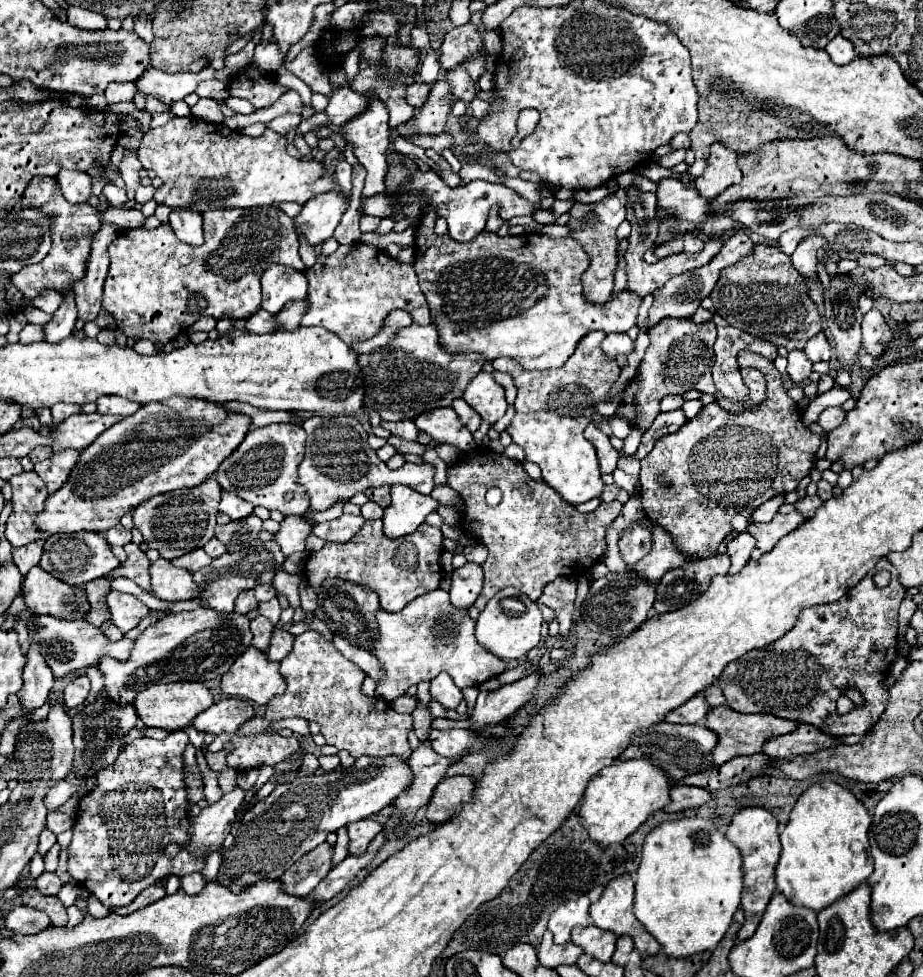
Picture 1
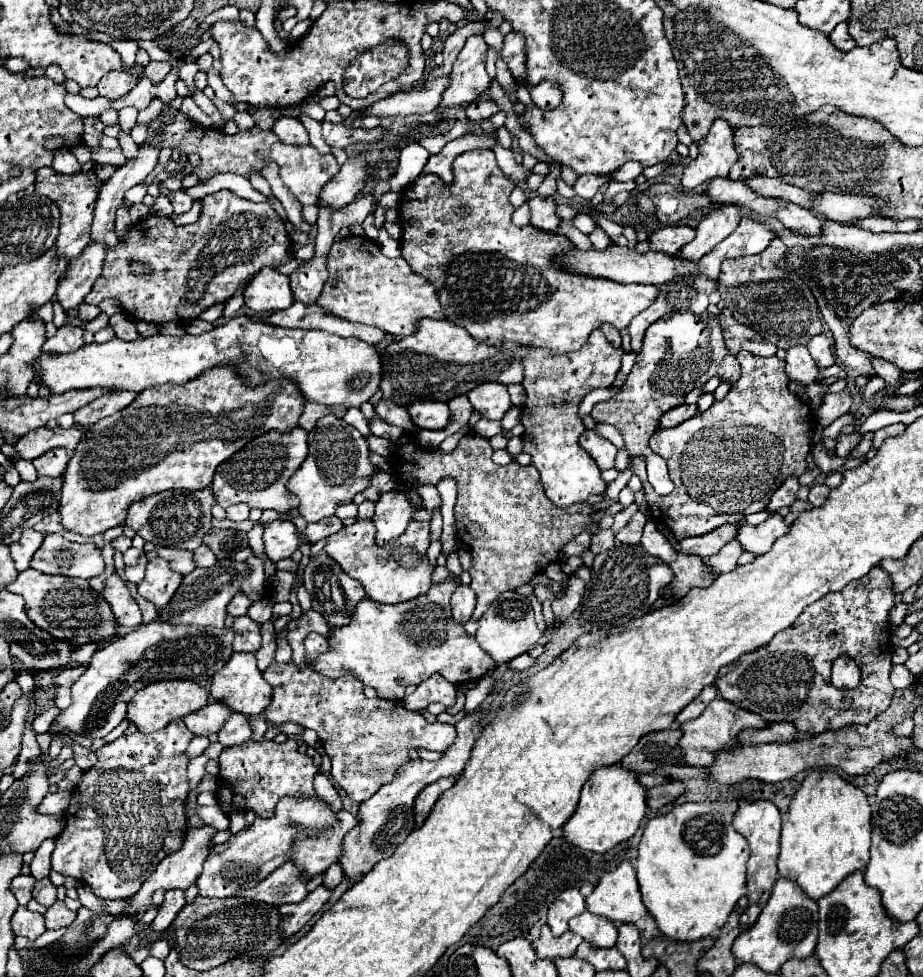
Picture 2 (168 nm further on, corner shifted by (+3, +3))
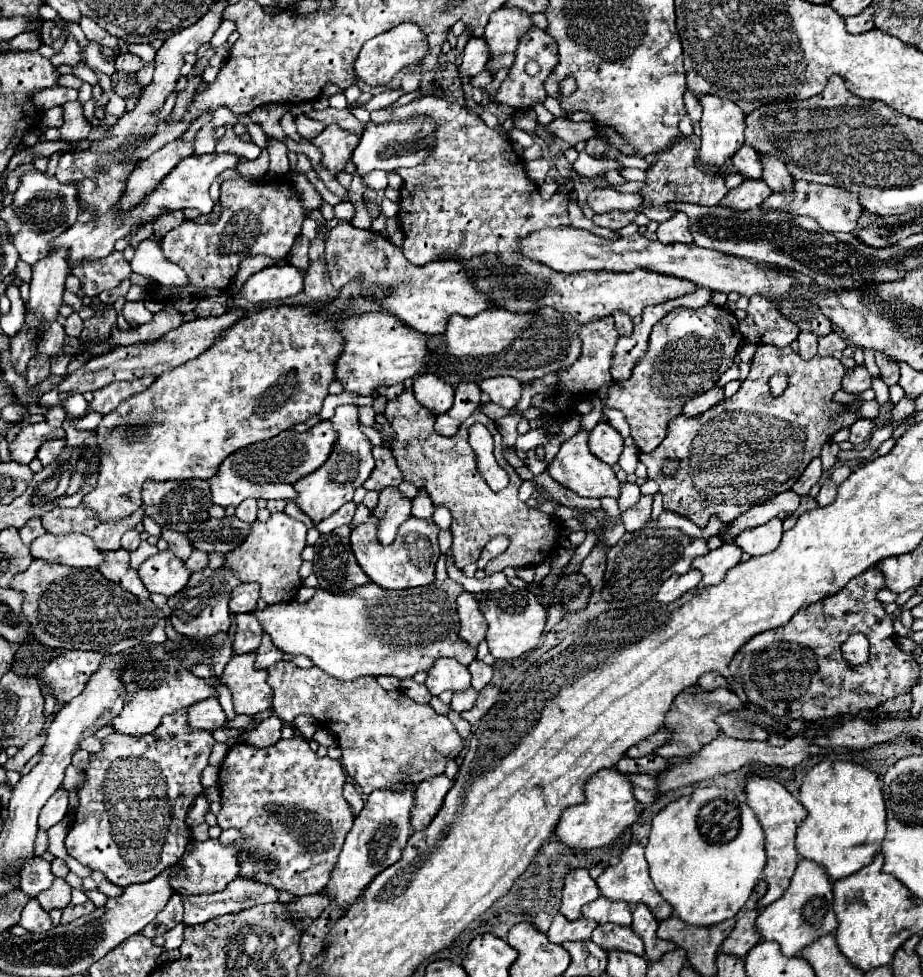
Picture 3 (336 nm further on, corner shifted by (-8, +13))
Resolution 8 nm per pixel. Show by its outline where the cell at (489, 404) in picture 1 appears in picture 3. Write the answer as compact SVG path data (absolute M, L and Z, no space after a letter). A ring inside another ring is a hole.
M498 376L498 378L488 378L480 384L482 392L490 396L490 400L498 406L504 408L514 408L520 400L522 394L522 384L514 380L512 376Z

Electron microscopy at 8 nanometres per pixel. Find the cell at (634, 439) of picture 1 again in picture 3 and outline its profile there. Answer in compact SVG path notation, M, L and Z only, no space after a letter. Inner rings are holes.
M624 446L618 464L622 466L622 470L624 470L626 474L634 474L636 464L639 463L639 454L640 451L636 446Z

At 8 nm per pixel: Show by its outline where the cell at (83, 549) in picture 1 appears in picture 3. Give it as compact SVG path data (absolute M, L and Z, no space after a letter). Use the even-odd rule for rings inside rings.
M44 534L34 544L30 544L32 558L42 558L48 562L58 562L72 568L98 568L104 560L104 552L94 546L84 534Z

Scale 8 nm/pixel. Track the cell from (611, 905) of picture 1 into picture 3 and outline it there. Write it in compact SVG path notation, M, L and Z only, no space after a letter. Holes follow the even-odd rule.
M630 844L628 850L624 850L624 854L620 856L620 862L616 866L608 866L600 874L600 878L596 880L596 884L598 884L600 892L602 892L602 896L608 898L608 900L624 900L628 904L644 902L658 920L666 920L666 918L672 916L670 904L666 904L666 900L662 900L662 896L658 896L658 890L654 888L654 884L650 880L648 864L646 864L646 858L644 858L642 844Z

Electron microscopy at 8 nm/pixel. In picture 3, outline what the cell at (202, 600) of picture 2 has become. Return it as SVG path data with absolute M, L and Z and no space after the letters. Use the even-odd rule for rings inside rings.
M202 568L200 572L194 572L188 584L182 588L182 592L168 598L168 606L172 610L170 620L174 630L186 636L188 640L194 640L200 644L206 644L206 640L210 640L210 636L218 632L228 632L232 624L230 612L228 612L228 600L230 600L232 588L236 588L238 584L240 580L228 568L216 568L216 570Z

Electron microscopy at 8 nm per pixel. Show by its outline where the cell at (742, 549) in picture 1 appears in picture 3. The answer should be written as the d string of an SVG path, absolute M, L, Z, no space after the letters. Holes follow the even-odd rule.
M726 542L722 548L710 550L708 554L698 556L692 564L692 568L702 574L702 582L698 584L698 588L720 584L726 572L740 562L740 556L742 556L742 550L734 542Z

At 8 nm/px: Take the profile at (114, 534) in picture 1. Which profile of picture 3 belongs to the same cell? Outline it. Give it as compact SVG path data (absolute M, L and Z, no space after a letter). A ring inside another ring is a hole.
M130 530L130 532L126 532L126 534L122 536L122 548L126 548L128 552L136 550L138 544L140 544L140 534L138 534L136 530Z

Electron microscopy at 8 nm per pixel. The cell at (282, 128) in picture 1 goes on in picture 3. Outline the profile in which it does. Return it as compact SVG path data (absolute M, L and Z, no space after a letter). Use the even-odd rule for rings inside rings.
M296 116L296 126L298 126L298 134L304 138L304 140L312 140L314 136L318 136L326 126L318 120L312 120L308 116Z

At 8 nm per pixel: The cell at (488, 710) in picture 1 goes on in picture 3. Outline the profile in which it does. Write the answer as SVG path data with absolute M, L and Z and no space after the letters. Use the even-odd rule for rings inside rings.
M398 784L394 790L376 790L368 796L366 806L356 816L352 830L346 836L344 848L338 856L338 864L334 864L334 872L330 872L330 880L322 894L330 896L340 908L350 908L366 890L366 886L388 866L400 860L400 854L412 836L410 826L410 808L414 804L414 786Z

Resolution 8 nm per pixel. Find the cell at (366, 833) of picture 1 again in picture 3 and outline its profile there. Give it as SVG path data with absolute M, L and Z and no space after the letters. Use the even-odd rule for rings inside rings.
M302 736L278 740L274 746L262 750L246 744L234 744L228 750L218 774L222 810L216 814L216 818L222 830L236 828L242 834L238 840L244 854L240 856L240 878L270 884L276 890L286 890L292 896L320 892L330 878L344 838L354 822L352 808L340 792L344 782L346 774L340 760L332 760L328 756L318 758L316 752L310 750L308 740Z

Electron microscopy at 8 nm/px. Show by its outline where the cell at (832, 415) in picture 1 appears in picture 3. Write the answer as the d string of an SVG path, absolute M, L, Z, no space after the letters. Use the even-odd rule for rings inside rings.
M864 364L856 366L850 374L846 374L842 378L842 390L844 392L850 392L850 394L858 394L858 392L864 392L872 386L872 376L868 374L868 370L864 368Z

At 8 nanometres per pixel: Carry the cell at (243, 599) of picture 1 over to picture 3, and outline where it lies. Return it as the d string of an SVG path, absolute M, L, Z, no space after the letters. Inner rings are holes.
M238 584L230 596L230 612L232 614L242 614L242 612L252 612L258 602L258 584Z

